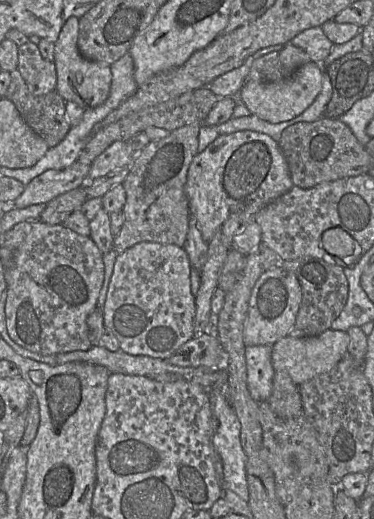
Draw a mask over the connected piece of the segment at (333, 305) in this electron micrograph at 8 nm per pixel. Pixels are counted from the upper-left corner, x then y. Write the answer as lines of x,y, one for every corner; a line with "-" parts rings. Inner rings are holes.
320,258
281,261
281,266
296,275
302,289
300,308
288,336
295,338
315,337
330,329
348,300
349,285
344,269
338,265
331,265

